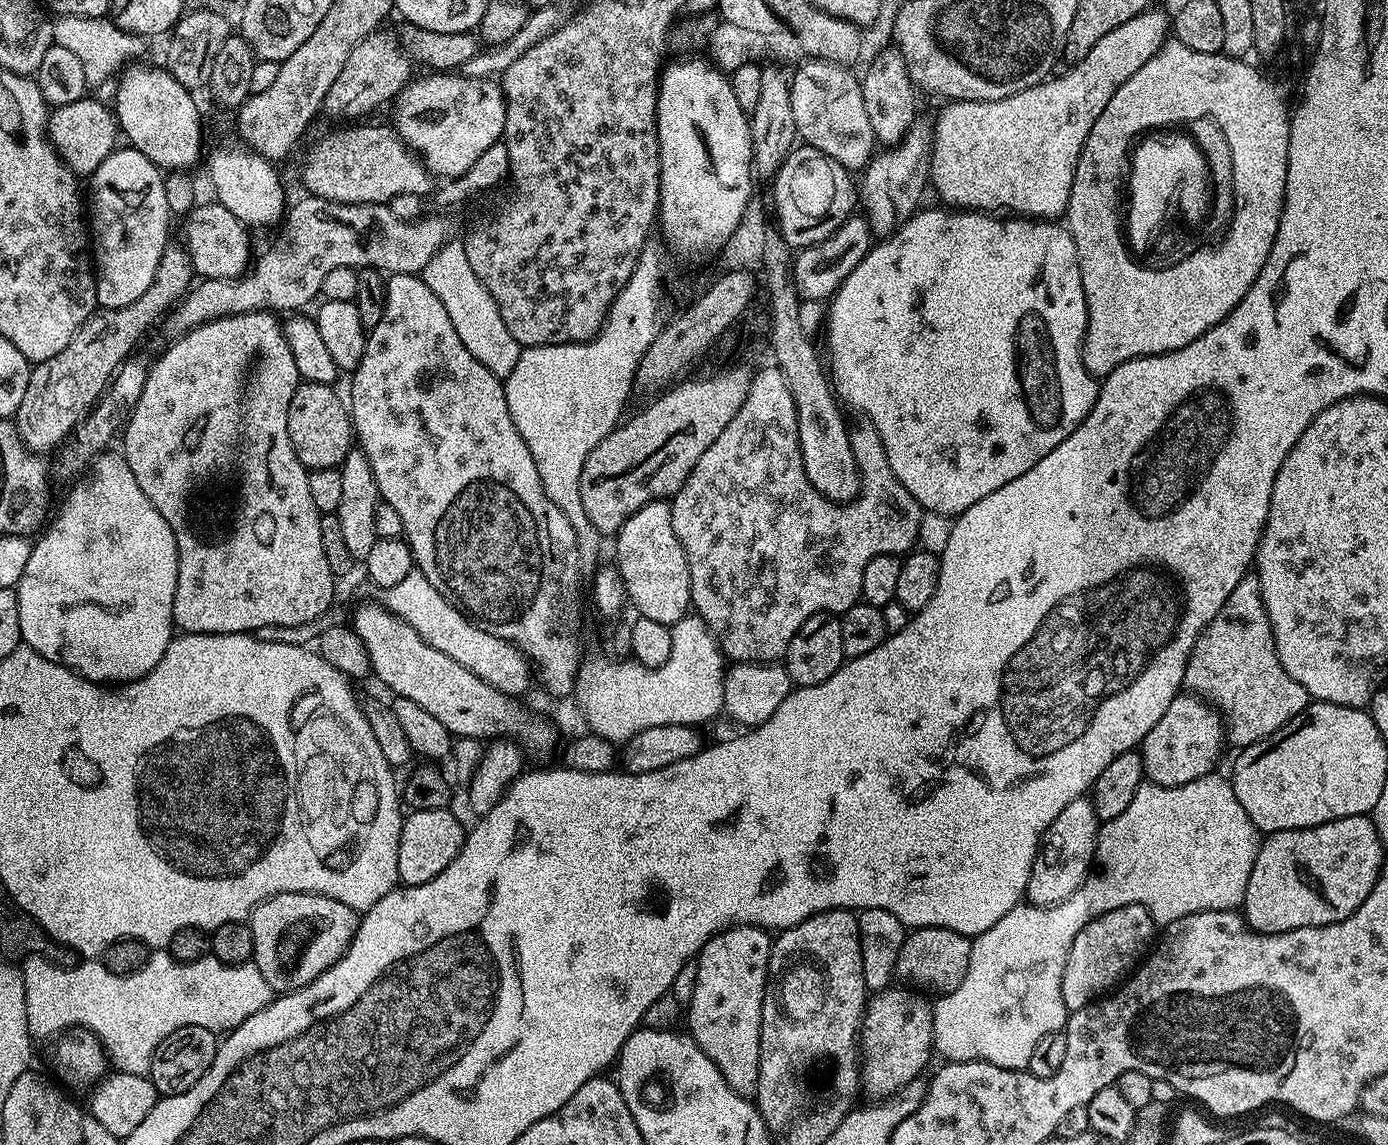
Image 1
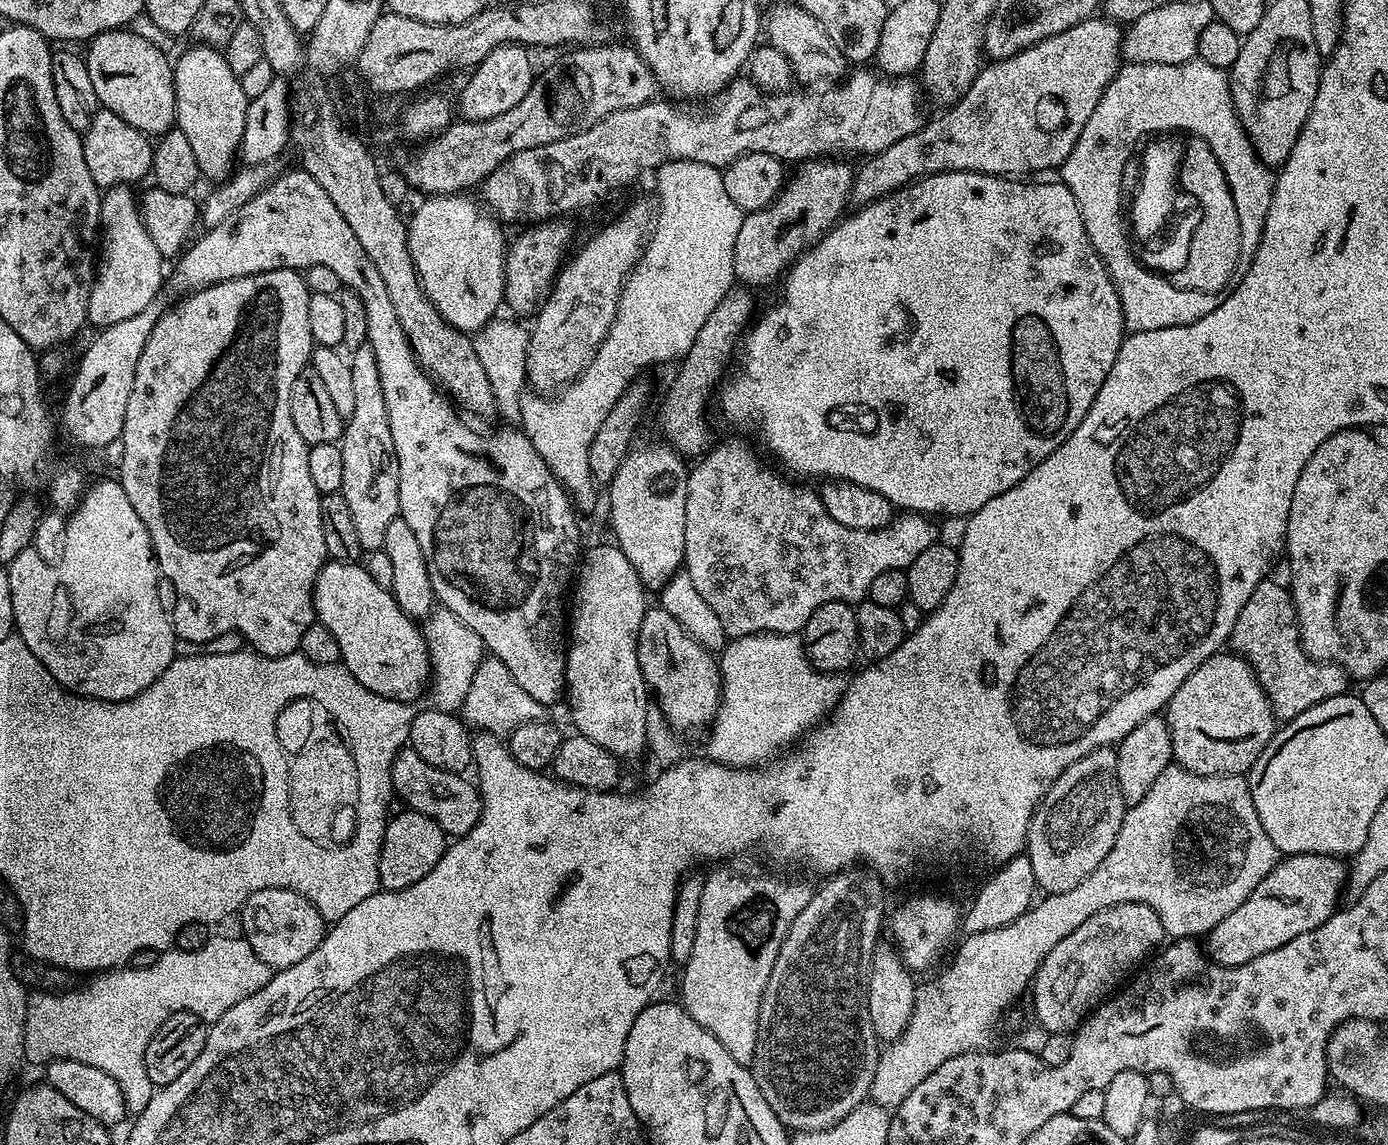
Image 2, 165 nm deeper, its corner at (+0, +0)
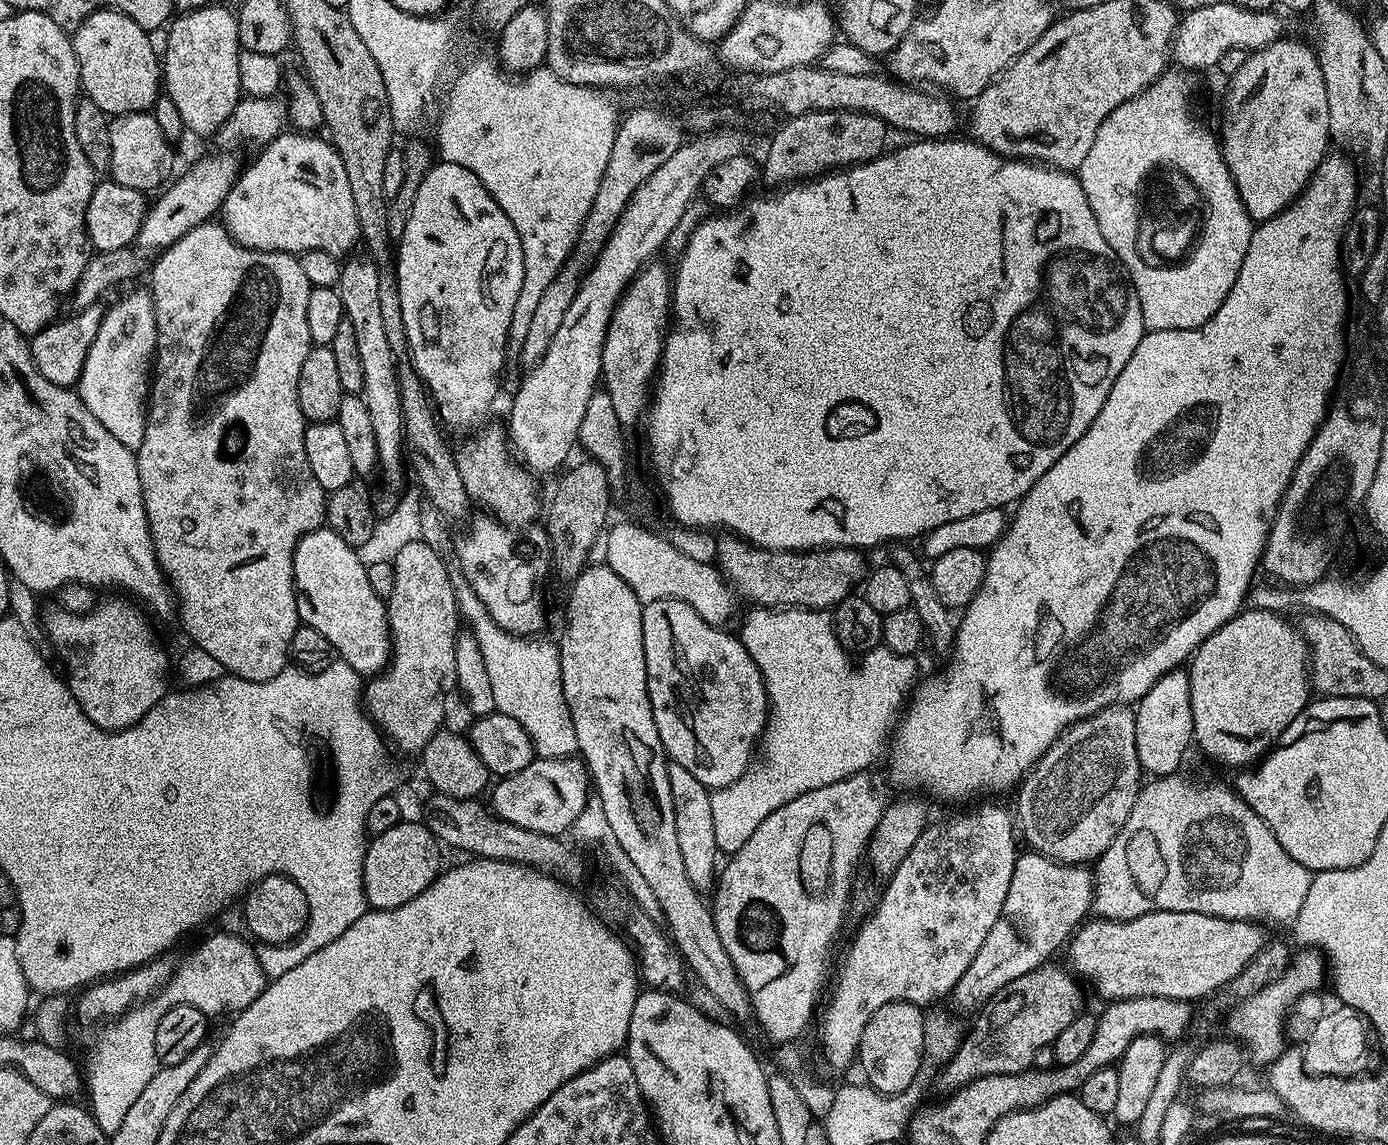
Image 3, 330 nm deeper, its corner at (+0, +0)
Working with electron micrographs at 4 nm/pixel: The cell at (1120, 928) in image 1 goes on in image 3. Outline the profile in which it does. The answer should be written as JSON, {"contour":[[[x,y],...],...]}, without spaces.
{"contour":[[[1056,962],[1043,964],[1030,974],[1022,974],[1022,978],[1014,978],[1014,982],[998,990],[991,1000],[984,1001],[975,1013],[972,1029],[969,1032],[967,1029],[958,1050],[943,1065],[941,1072],[944,1073],[934,1080],[935,1087],[937,1084],[940,1088],[955,1090],[990,1074],[1029,1071],[1034,1064],[1032,1059],[1053,1044],[1074,1018],[1082,1015],[1083,1008],[1080,1007],[1084,1004],[1084,992],[1080,989],[1081,981],[1064,968],[1059,968]]]}

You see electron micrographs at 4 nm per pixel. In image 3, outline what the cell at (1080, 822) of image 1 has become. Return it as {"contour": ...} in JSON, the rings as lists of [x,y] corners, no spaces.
{"contour":[[[1109,706],[1072,725],[1046,754],[1029,770],[1019,785],[1020,797],[1016,800],[1015,815],[1018,828],[1028,839],[1027,847],[1040,852],[1059,864],[1088,866],[1100,859],[1102,853],[1126,826],[1130,810],[1142,787],[1142,769],[1138,762],[1136,745],[1136,713],[1128,706]]]}

